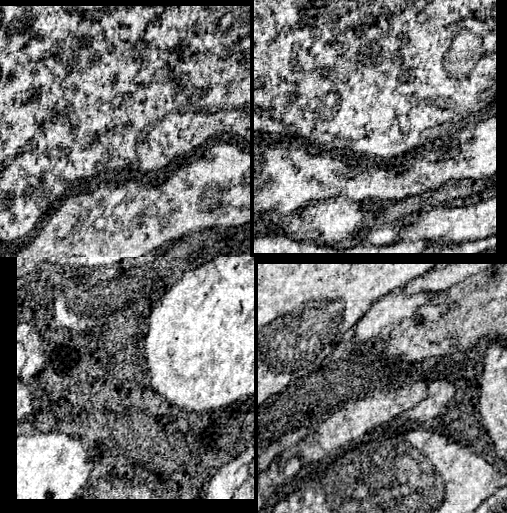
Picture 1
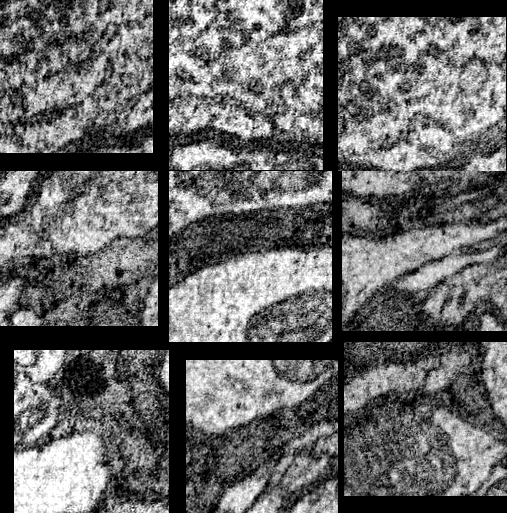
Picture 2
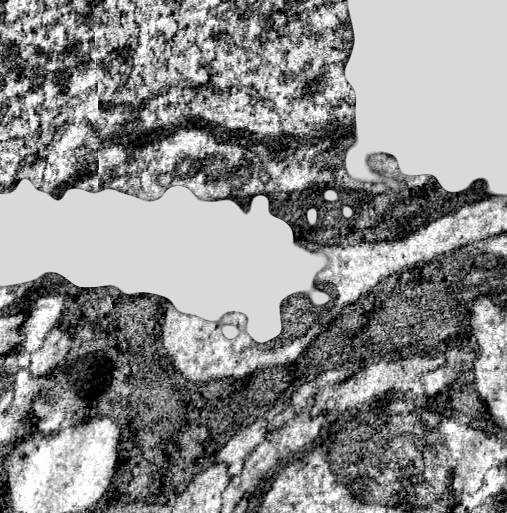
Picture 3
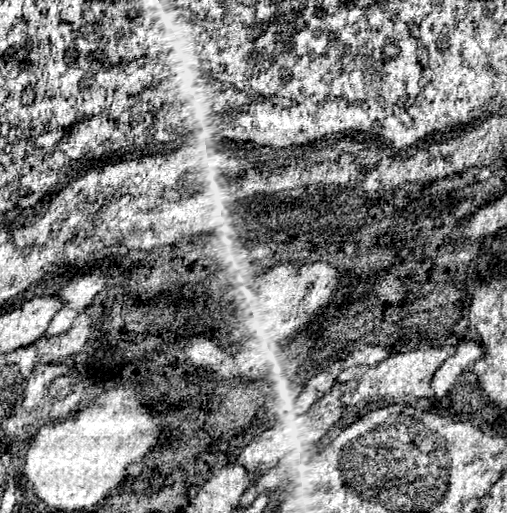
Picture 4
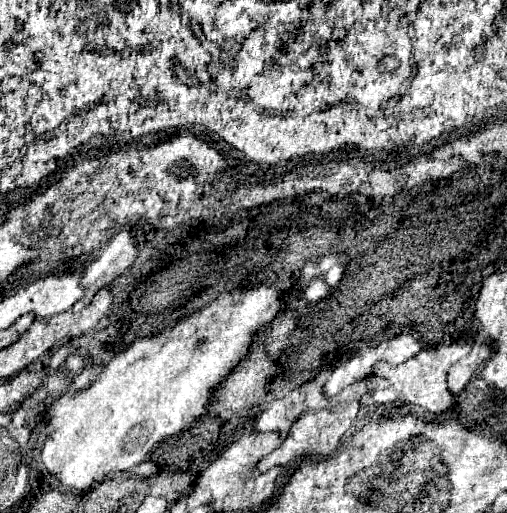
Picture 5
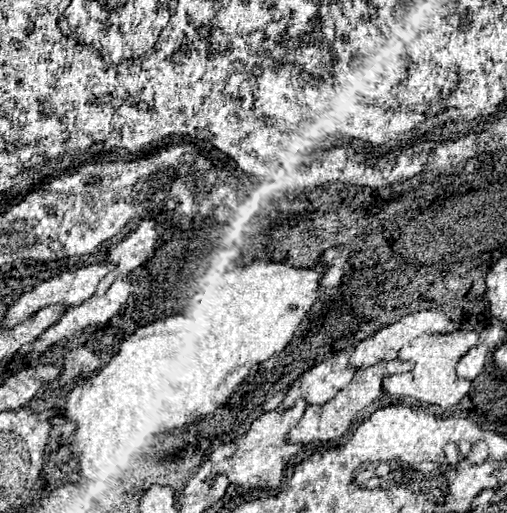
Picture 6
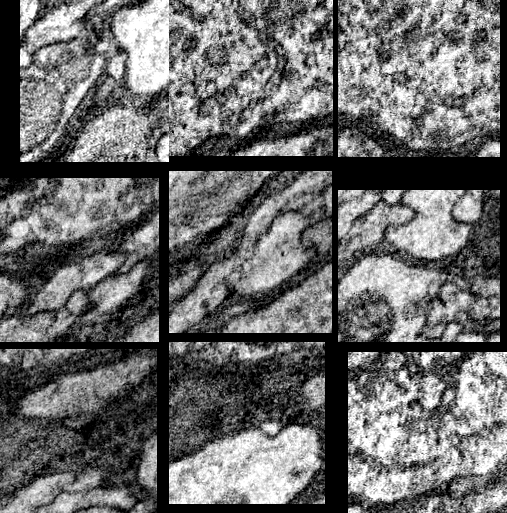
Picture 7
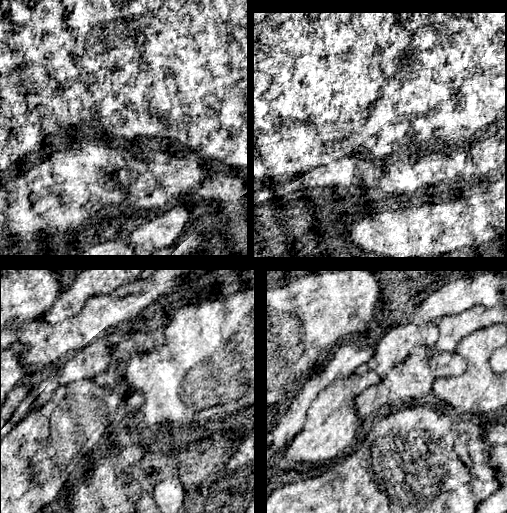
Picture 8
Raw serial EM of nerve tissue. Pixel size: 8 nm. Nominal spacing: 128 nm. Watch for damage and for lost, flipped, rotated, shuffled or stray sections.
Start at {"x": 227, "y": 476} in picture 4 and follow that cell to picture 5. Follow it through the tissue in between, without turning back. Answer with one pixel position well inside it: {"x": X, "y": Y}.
{"x": 231, "y": 481}

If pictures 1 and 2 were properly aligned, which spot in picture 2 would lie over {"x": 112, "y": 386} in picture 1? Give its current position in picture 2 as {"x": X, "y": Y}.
{"x": 108, "y": 407}

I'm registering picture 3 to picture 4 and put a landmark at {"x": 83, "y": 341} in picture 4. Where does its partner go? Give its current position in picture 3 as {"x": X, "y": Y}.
{"x": 82, "y": 344}

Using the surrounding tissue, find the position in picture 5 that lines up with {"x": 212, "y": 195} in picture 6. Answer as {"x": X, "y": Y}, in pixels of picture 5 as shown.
{"x": 216, "y": 188}

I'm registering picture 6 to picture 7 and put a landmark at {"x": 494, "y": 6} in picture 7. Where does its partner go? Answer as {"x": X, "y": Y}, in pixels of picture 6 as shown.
{"x": 328, "y": 27}

